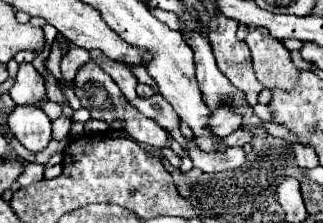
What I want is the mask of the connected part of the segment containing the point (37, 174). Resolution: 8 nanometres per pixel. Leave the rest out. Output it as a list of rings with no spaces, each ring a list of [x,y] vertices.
[[[28,163],[24,167],[23,173],[16,179],[20,187],[26,187],[36,183],[44,178],[44,165],[37,163]]]

